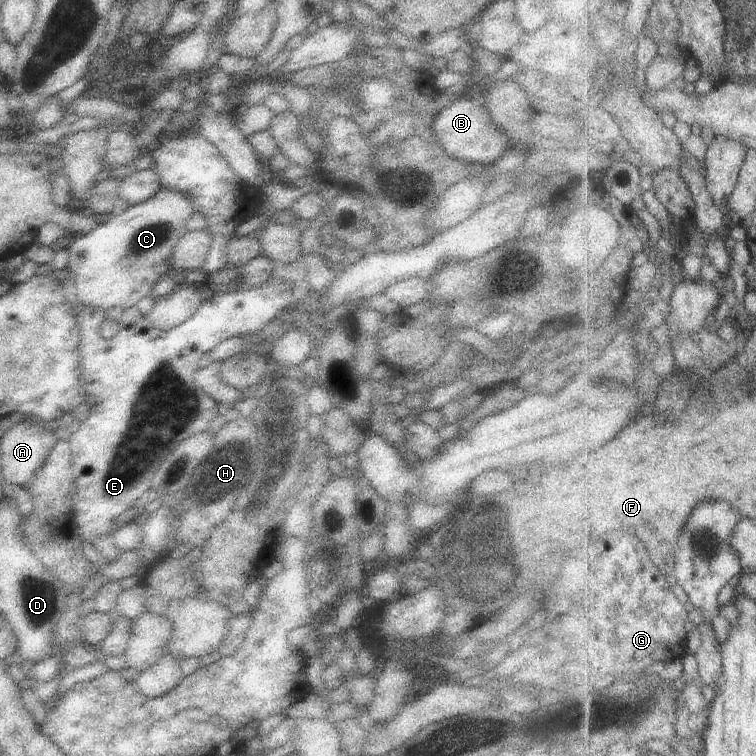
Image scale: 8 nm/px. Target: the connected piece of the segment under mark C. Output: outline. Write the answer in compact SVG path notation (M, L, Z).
M159 188L149 200L129 206L115 216L111 215L87 234L72 236L65 248L68 256L66 269L73 278L79 304L85 308L99 308L101 316L111 308L117 307L124 311L135 307L141 298L150 294L159 279L172 273L169 263L171 253L179 238L188 231L185 224L193 212L195 206L187 194L181 194L173 188Z

